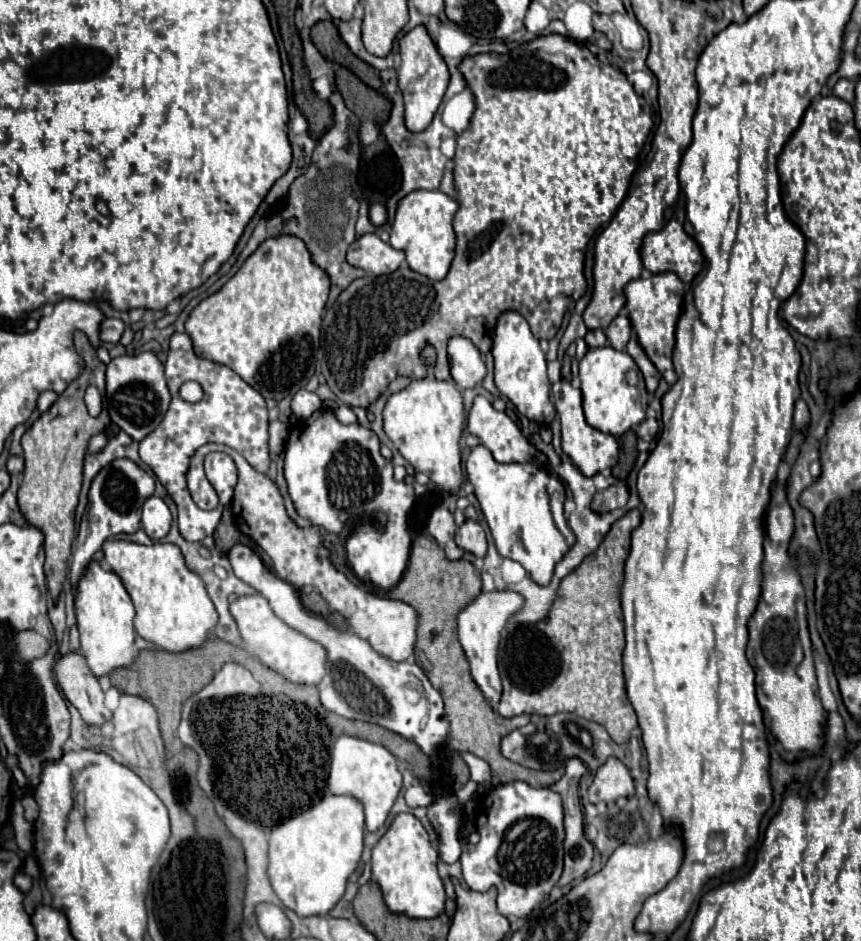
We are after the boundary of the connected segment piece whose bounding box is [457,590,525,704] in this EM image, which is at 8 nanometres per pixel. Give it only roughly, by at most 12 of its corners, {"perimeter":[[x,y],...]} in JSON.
{"perimeter":[[513,590],[481,592],[457,618],[471,676],[497,704],[497,646],[521,610]]}

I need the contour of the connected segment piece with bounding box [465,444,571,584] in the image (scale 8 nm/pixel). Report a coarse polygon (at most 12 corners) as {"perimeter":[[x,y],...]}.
{"perimeter":[[479,444],[467,458],[503,558],[549,584],[571,548],[553,524],[535,464],[499,464]]}

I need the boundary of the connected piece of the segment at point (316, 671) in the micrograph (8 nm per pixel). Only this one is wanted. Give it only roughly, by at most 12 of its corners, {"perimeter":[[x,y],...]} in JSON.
{"perimeter":[[261,594],[229,612],[245,650],[297,684],[319,684],[325,648]]}

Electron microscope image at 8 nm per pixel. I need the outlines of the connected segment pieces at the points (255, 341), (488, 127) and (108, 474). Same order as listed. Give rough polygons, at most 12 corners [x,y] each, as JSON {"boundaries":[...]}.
{"boundaries":[[[267,238],[185,324],[279,402],[315,372],[329,274]],[[561,34],[463,58],[455,260],[323,318],[369,408],[515,310],[551,340],[653,126]],[[129,458],[99,470],[89,488],[69,580],[115,534],[141,528],[155,492]]]}

